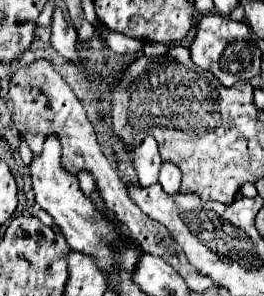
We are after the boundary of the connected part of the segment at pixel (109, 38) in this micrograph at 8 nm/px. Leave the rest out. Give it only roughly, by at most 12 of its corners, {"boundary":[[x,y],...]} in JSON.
{"boundary":[[101,23],[106,44],[117,54],[134,54],[141,40],[127,37]]}

